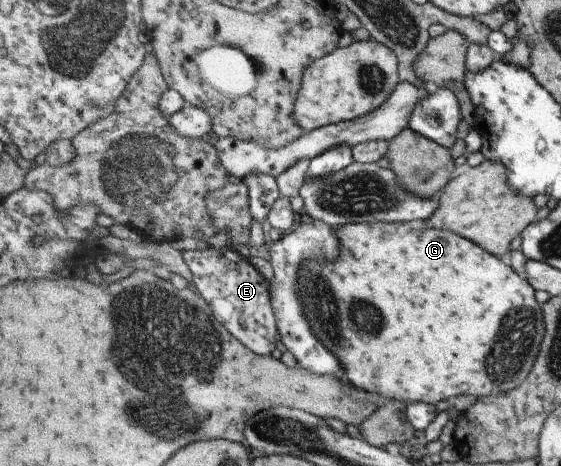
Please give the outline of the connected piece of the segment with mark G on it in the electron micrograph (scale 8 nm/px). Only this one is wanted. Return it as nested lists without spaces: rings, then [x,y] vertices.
[[[373,222],[347,225],[333,228],[340,241],[340,252],[336,260],[325,256],[315,256],[305,260],[298,269],[299,295],[304,307],[305,317],[309,320],[316,336],[331,349],[341,363],[345,365],[344,377],[359,389],[379,394],[385,402],[390,400],[425,402],[451,401],[459,395],[479,395],[492,398],[510,393],[526,379],[530,369],[534,367],[533,359],[537,359],[541,345],[541,319],[539,307],[533,299],[533,287],[515,269],[503,263],[499,256],[483,249],[481,245],[451,230],[433,228],[415,222]]]

